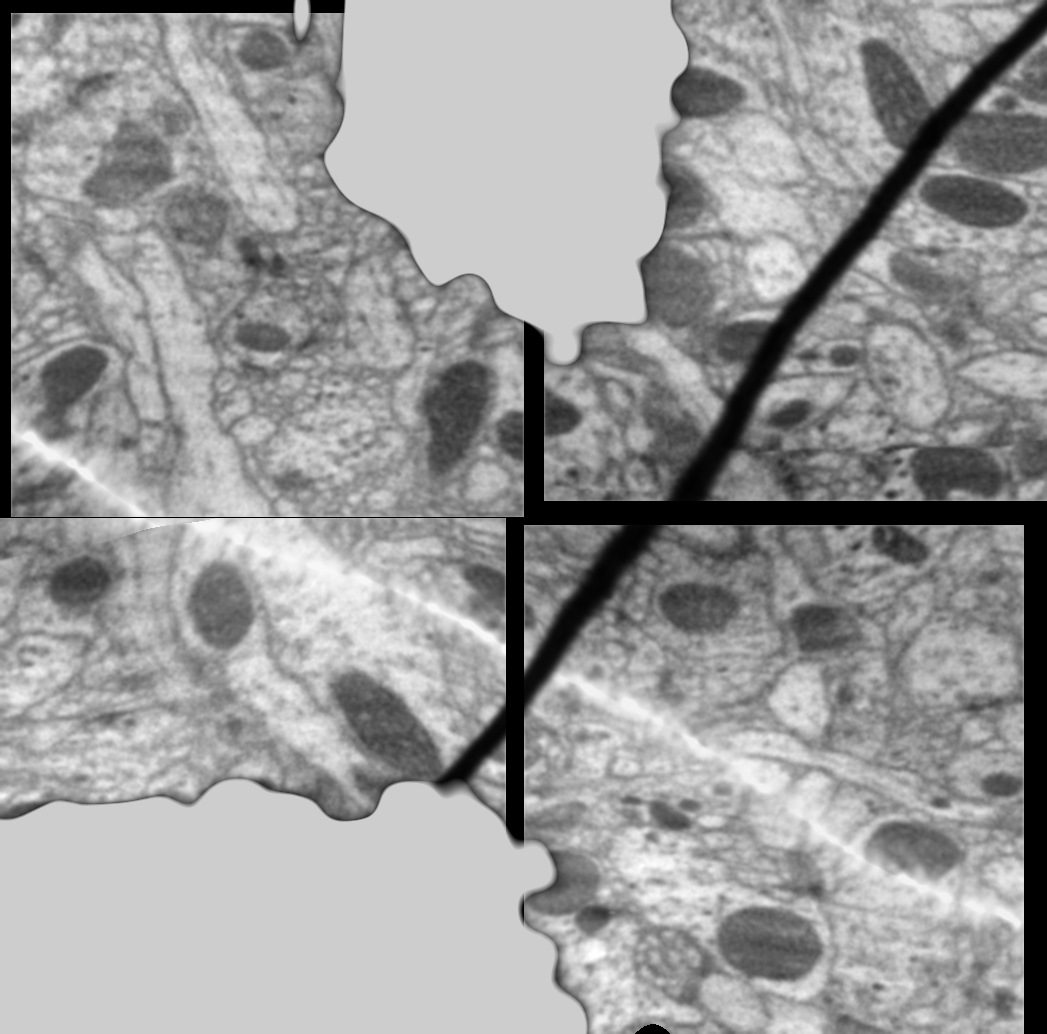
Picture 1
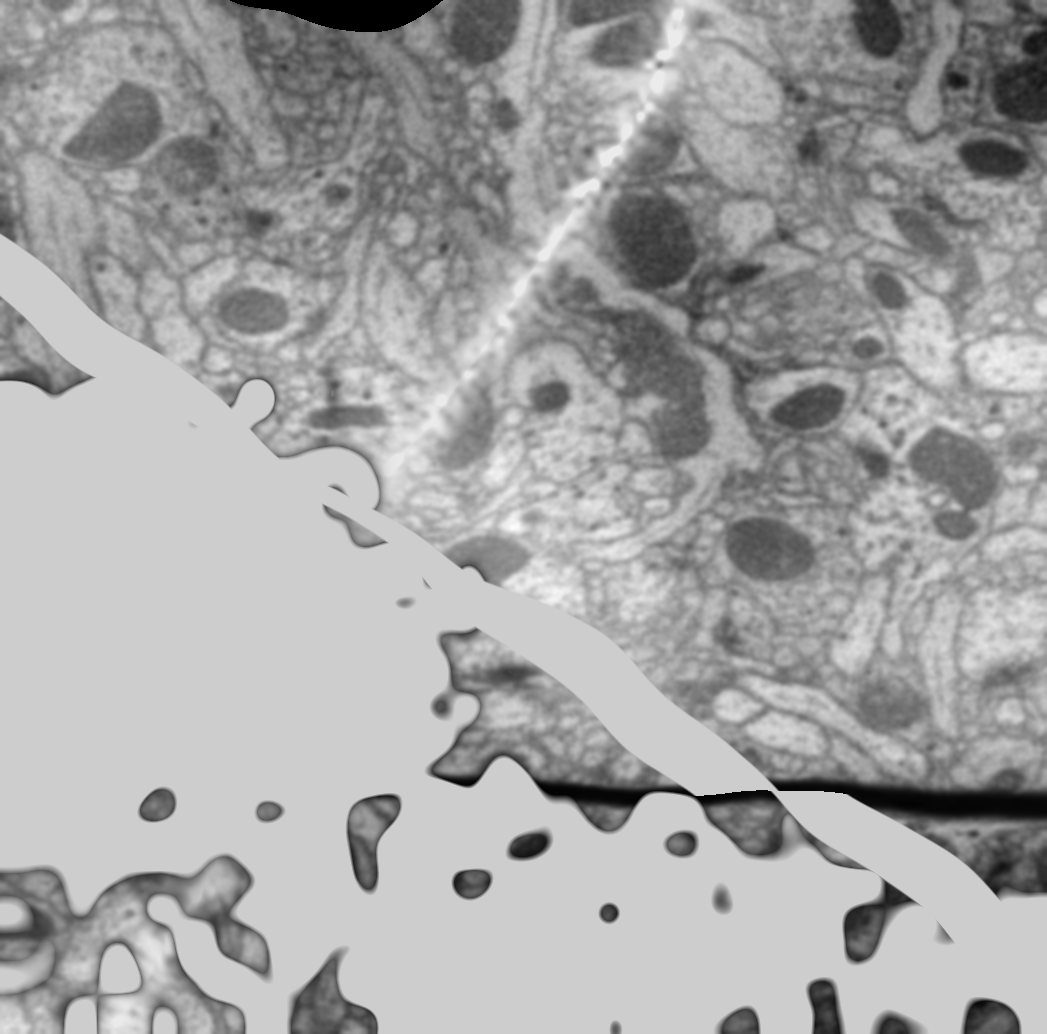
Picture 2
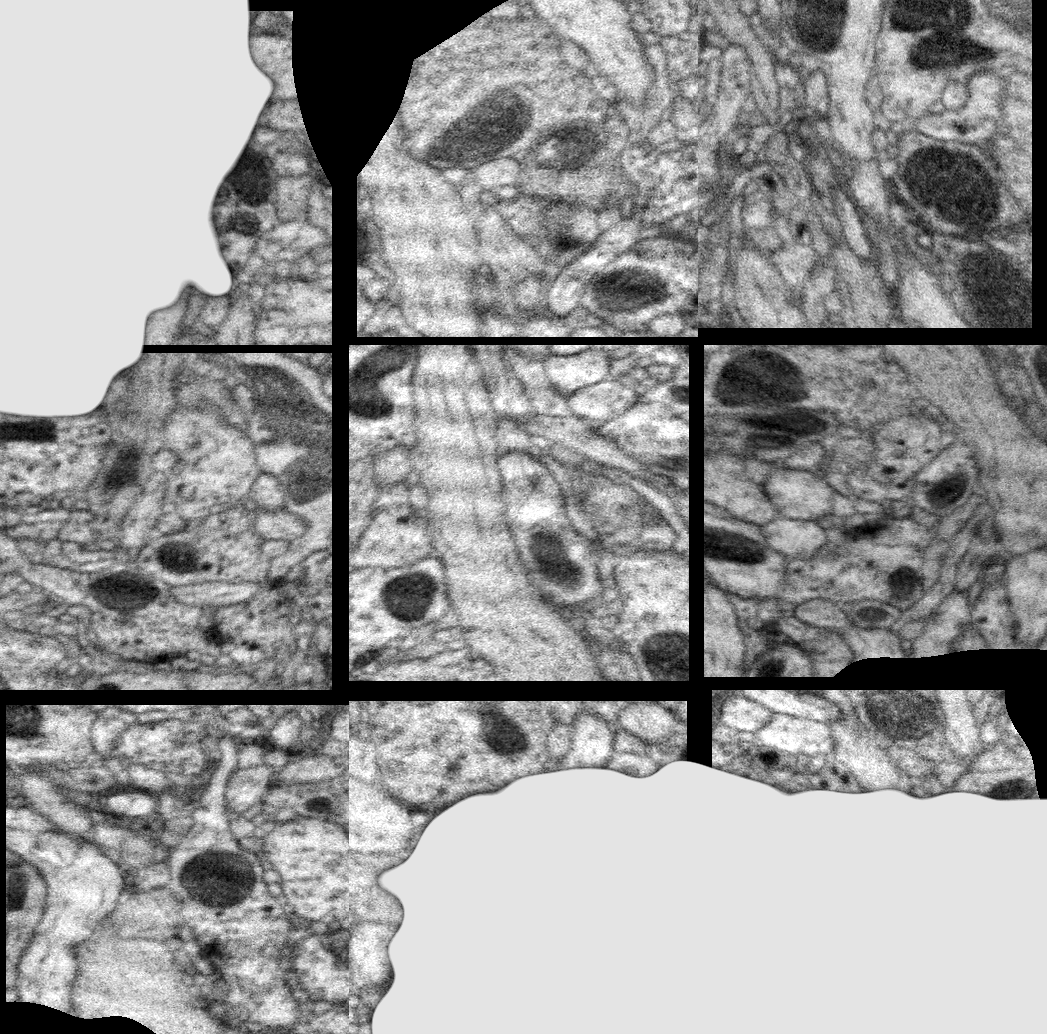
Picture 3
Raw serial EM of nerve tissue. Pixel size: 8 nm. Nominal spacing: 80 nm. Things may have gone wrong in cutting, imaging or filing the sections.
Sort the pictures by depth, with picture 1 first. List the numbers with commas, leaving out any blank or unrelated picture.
1, 2, 3

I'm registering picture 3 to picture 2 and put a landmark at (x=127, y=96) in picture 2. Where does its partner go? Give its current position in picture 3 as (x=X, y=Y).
(x=494, y=94)

